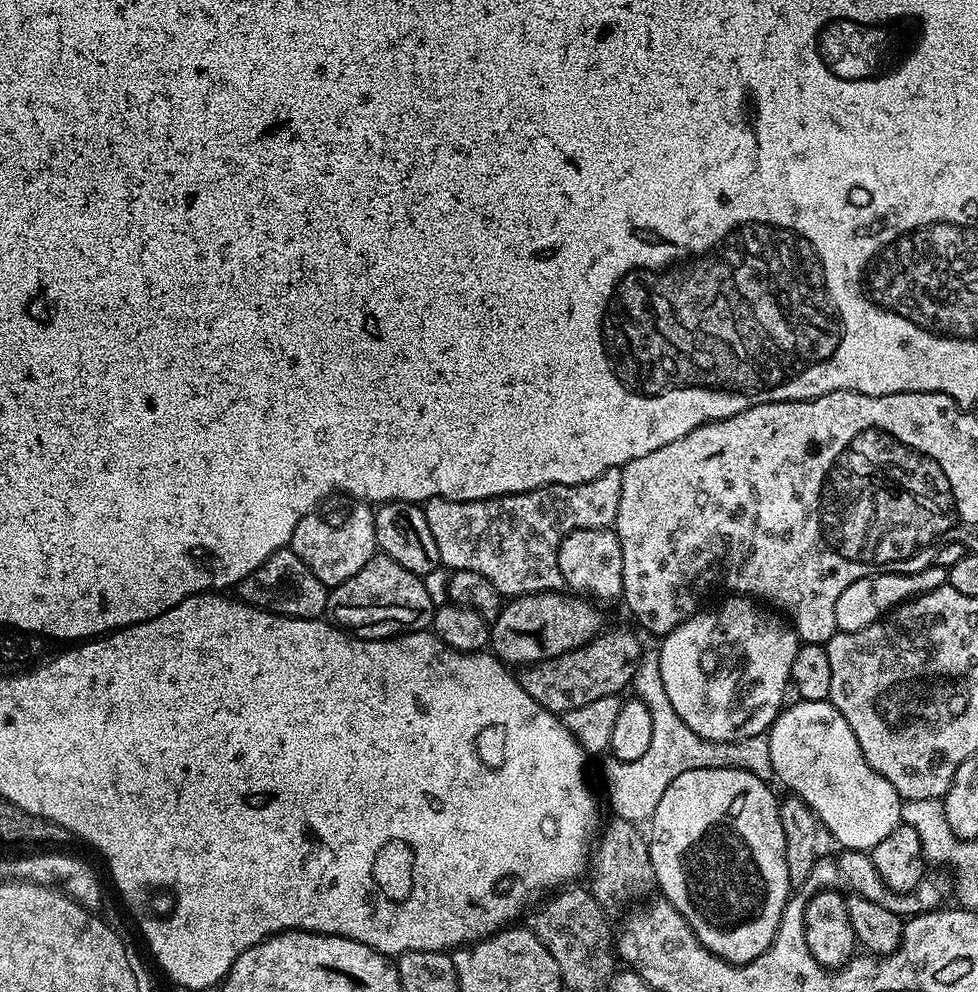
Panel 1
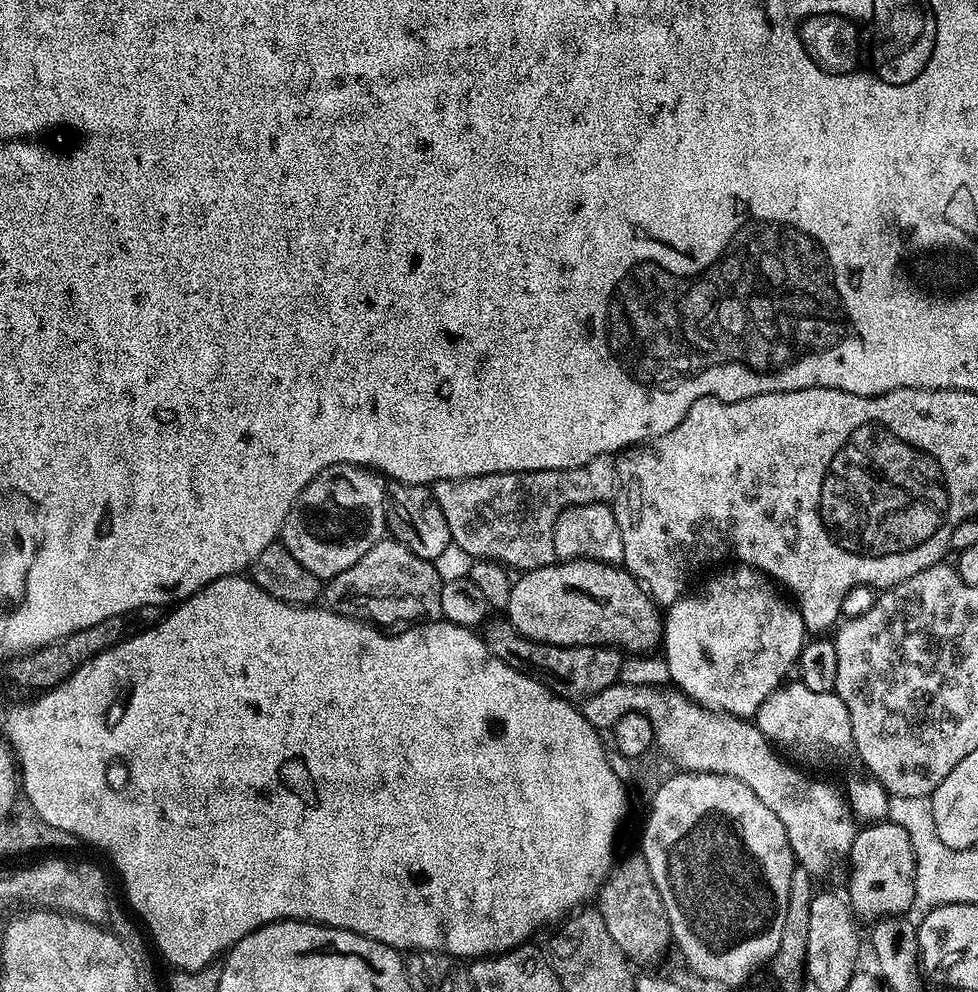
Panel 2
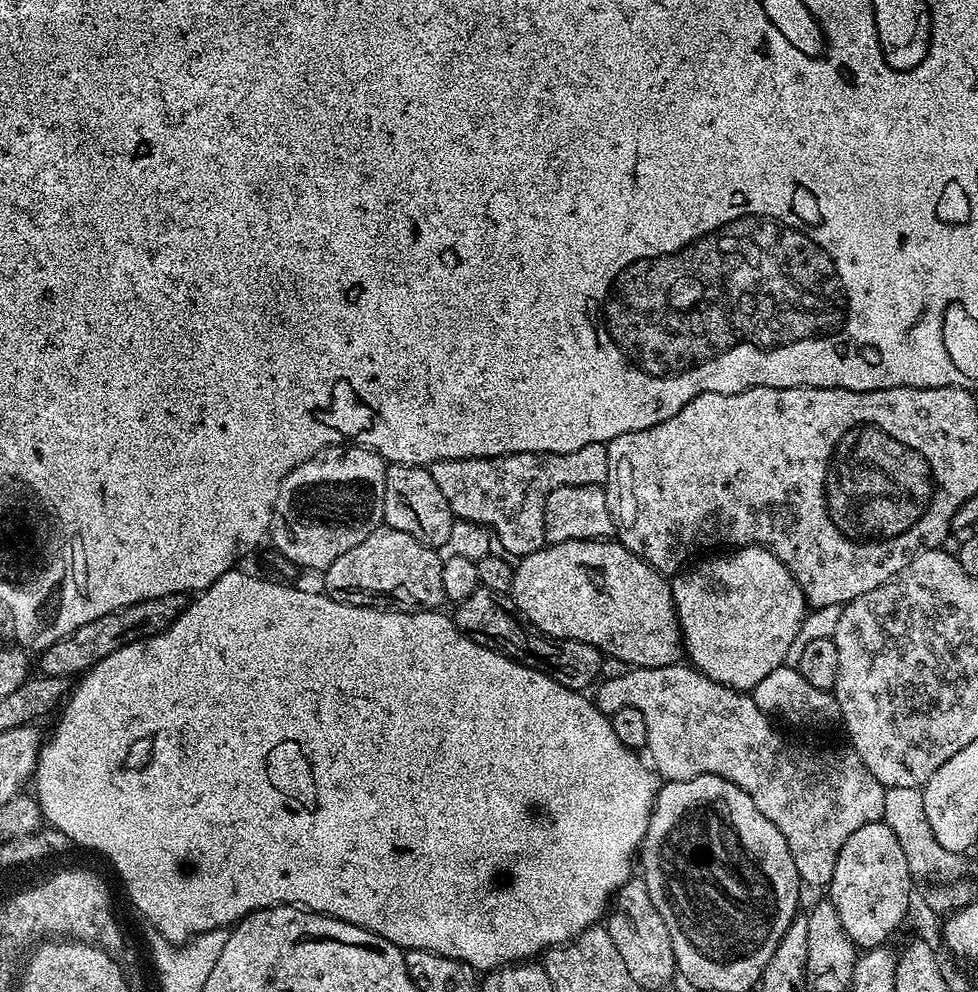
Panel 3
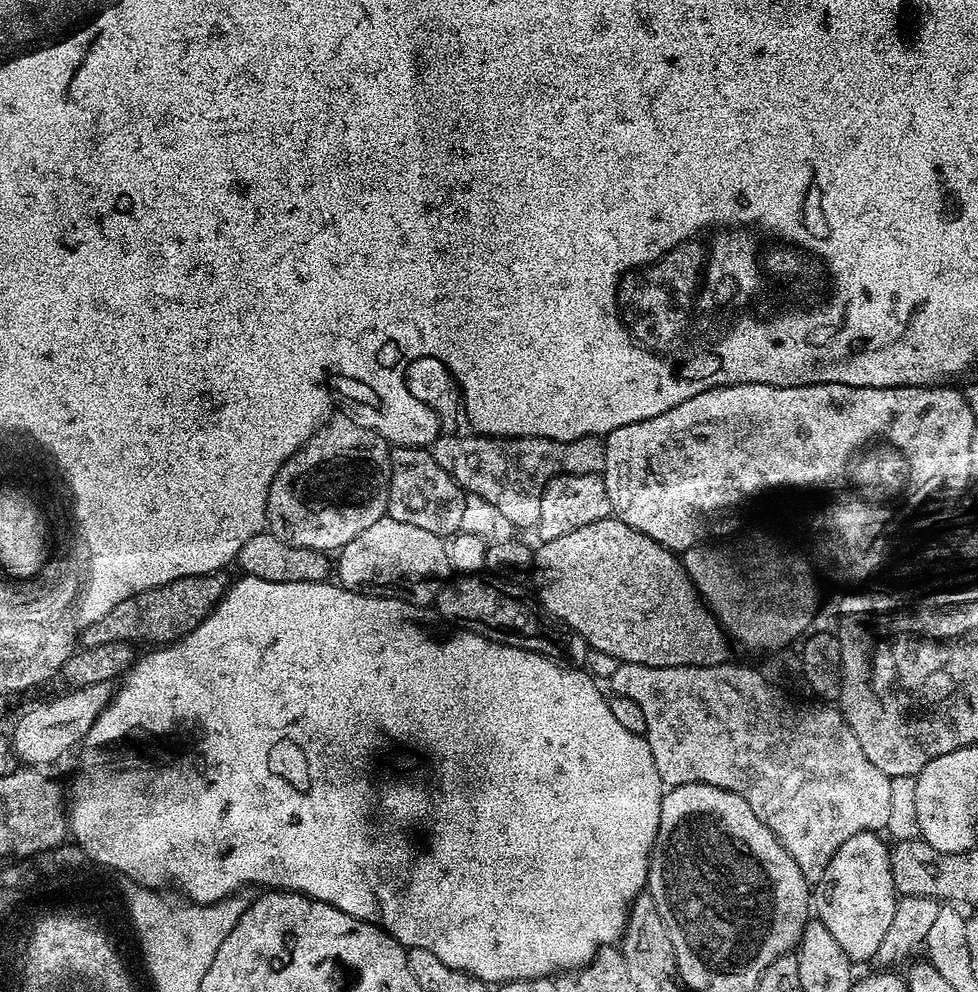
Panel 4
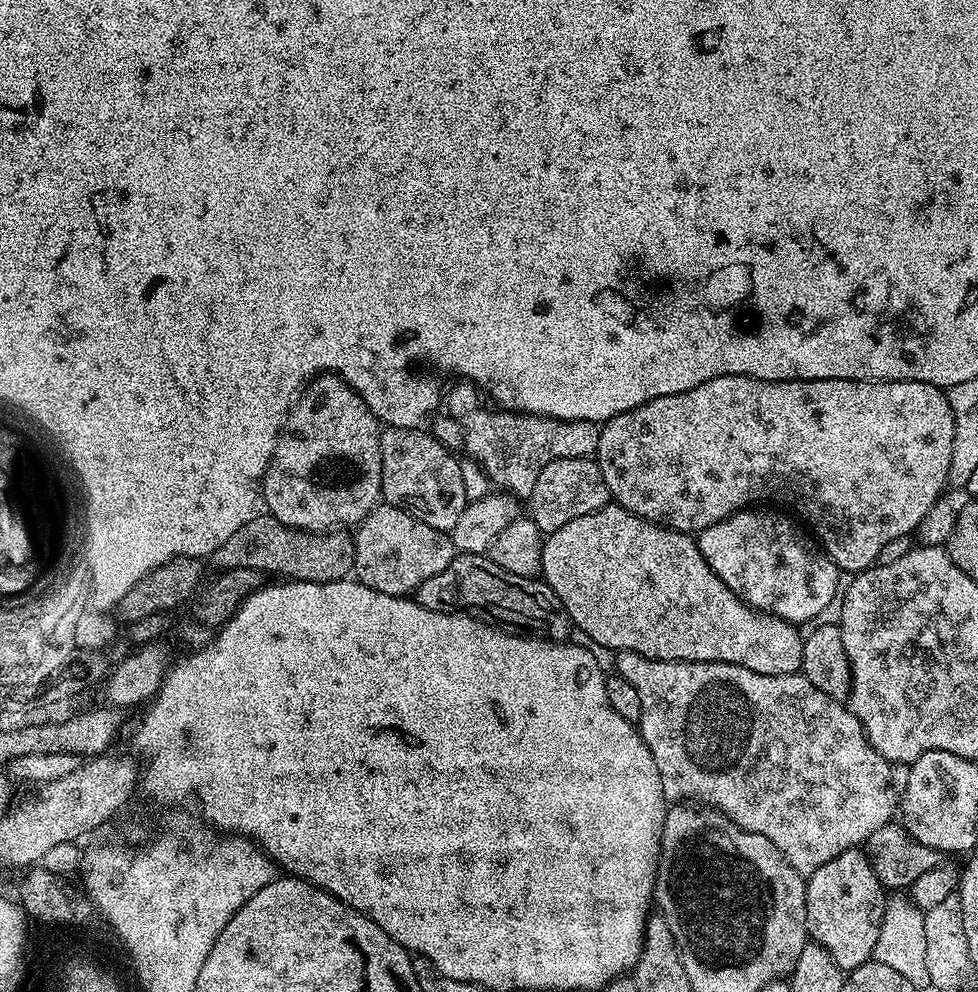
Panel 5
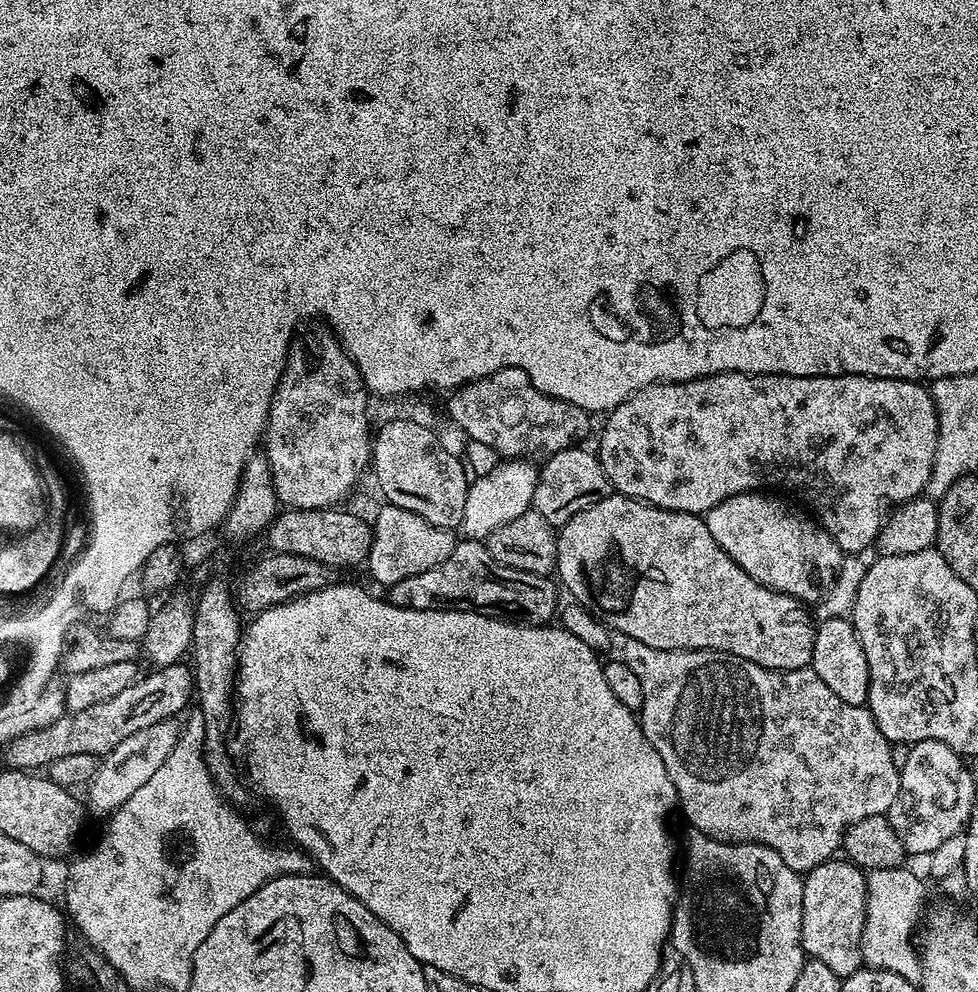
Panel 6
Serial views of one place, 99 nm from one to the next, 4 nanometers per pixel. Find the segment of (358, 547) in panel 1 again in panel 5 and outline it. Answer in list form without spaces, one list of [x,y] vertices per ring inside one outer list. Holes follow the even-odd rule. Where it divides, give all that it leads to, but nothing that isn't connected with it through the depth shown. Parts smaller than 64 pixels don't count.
[[[321,374],[305,387],[289,411],[284,429],[276,439],[270,466],[264,475],[262,504],[267,515],[297,532],[331,532],[359,525],[381,499],[382,425],[366,402],[349,384],[335,374]]]

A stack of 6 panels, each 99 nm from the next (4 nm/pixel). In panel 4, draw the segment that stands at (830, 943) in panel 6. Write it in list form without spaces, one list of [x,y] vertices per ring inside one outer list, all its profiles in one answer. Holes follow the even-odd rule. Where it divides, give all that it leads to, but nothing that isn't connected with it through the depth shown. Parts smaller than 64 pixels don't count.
[[[863,832],[862,834],[854,834],[854,838],[846,838],[846,842],[842,842],[842,846],[838,846],[838,850],[834,854],[834,858],[830,858],[830,866],[826,866],[826,870],[822,870],[822,878],[814,886],[814,916],[815,919],[822,922],[822,926],[826,926],[826,930],[830,930],[830,934],[834,934],[834,939],[838,942],[838,946],[842,946],[842,954],[846,954],[848,959],[853,962],[859,960],[875,961],[878,954],[878,948],[882,943],[882,938],[886,935],[886,930],[890,929],[894,919],[896,903],[898,901],[898,893],[895,888],[894,878],[891,877],[891,854],[889,845],[884,845],[885,837],[874,832]]]

